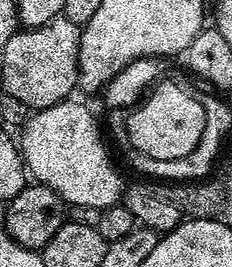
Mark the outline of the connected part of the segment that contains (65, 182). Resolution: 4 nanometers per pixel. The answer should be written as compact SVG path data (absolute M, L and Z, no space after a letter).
M76 98L33 111L24 127L19 129L18 147L31 179L57 192L65 205L103 210L121 203L126 184L120 181L108 157L108 148L96 129L91 110L79 104Z

